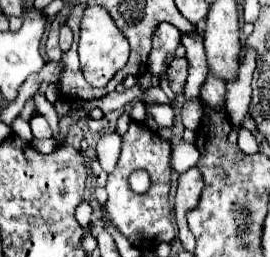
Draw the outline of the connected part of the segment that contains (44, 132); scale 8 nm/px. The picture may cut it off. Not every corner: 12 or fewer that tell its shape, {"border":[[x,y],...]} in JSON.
{"border":[[33,115],[29,125],[35,139],[49,139],[51,127],[43,115]]}

